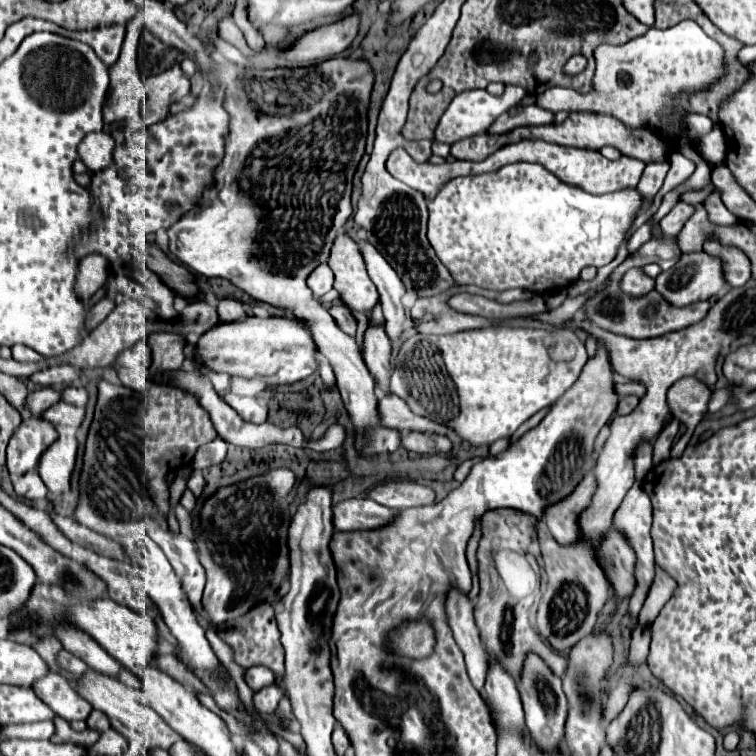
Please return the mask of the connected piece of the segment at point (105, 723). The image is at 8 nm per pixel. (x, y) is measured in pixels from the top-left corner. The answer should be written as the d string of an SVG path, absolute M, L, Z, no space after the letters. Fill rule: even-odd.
M96 709L90 713L90 717L86 719L86 723L88 723L88 727L90 727L90 729L94 729L94 731L98 731L98 733L104 733L104 731L110 727L108 717L106 717L104 713L96 711Z

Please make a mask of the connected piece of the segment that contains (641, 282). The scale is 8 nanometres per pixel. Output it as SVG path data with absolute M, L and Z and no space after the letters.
M634 267L624 273L624 277L620 281L620 289L622 289L622 293L638 299L642 295L648 295L654 289L654 279L644 275L640 267Z

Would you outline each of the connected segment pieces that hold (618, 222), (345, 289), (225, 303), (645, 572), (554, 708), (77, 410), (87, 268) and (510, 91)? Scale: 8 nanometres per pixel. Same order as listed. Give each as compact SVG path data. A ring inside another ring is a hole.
M520 161L520 163L510 163L510 165L504 165L500 167L498 171L490 171L490 173L480 173L480 175L468 175L468 177L456 177L456 179L450 179L440 191L438 195L428 203L428 211L430 211L430 219L428 219L428 241L430 245L434 247L436 255L440 257L440 261L448 267L452 279L456 285L478 285L478 287L484 287L484 289L492 289L492 291L508 291L508 289L528 289L532 293L538 293L538 295L544 295L546 291L560 291L560 289L566 289L570 287L580 271L584 267L604 267L608 265L616 255L618 255L618 249L624 241L630 239L632 235L632 229L634 229L634 221L638 217L640 211L644 211L644 205L646 205L646 197L642 197L642 193L634 187L628 187L628 189L620 189L620 191L614 191L614 193L604 193L604 195L592 195L580 187L572 187L564 181L560 181L558 177L554 177L550 171L546 171L542 165L536 165L536 163L526 163L526 161Z
M340 233L336 237L328 265L334 271L334 289L340 293L344 305L352 311L372 313L376 303L380 303L380 295L366 273L366 263L356 243L348 235Z
M222 299L218 303L218 317L220 321L236 321L236 319L244 319L246 311L244 311L244 303L236 301L236 299Z
M635 483L628 493L628 497L624 499L624 503L620 505L620 509L614 515L614 527L624 531L624 535L628 535L628 541L632 543L634 551L636 551L636 593L629 599L628 614L633 618L638 618L642 608L642 603L648 595L648 589L652 585L654 579L654 551L652 551L652 535L650 534L652 527L652 503L648 493L642 489L642 485Z
M528 653L522 665L522 673L518 679L518 691L526 713L526 727L536 739L536 743L544 743L544 747L556 747L556 743L562 743L564 739L564 723L568 715L566 695L562 691L560 677L554 675L554 671L540 659L536 653Z
M56 403L52 405L50 409L46 409L42 413L42 419L54 423L54 425L72 425L72 427L80 427L82 421L84 421L84 415L86 411L82 407L76 407L76 405L70 405L70 403Z
M90 253L80 261L78 283L80 295L94 295L108 279L108 259L98 253Z
M506 85L506 91L500 97L490 95L486 89L464 91L464 93L454 97L450 109L446 109L446 113L442 115L442 119L440 119L438 127L436 127L436 133L434 133L434 141L450 145L450 143L460 141L464 137L474 137L474 135L482 133L482 129L488 129L502 113L516 107L518 101L522 101L524 97L526 97L526 91L520 85Z

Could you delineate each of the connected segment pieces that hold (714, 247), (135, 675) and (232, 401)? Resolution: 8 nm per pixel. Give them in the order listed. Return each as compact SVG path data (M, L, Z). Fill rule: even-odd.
M708 239L704 243L704 251L714 257L720 257L722 273L724 279L728 279L726 281L728 287L740 287L750 279L750 261L740 249L724 247L716 239Z
M157 627L156 631L154 631L154 637L156 637L156 641L152 641L152 639L148 637L148 641L150 641L150 645L152 645L152 647L150 647L150 657L152 657L152 659L150 659L148 663L145 663L145 665L143 664L141 666L140 663L134 671L130 671L130 669L126 669L126 667L124 667L124 671L122 671L122 673L118 676L118 680L122 681L124 685L128 685L128 687L134 687L134 689L140 689L140 691L142 691L142 681L140 681L140 675L144 673L144 667L148 667L148 665L154 665L154 667L156 667L156 663L152 662L154 662L156 651L161 642ZM154 643L156 643L156 649L154 649ZM152 649L154 649L154 651L152 651Z
M234 393L224 395L224 401L244 419L250 423L264 423L268 419L268 407L262 405L256 397L240 397Z

